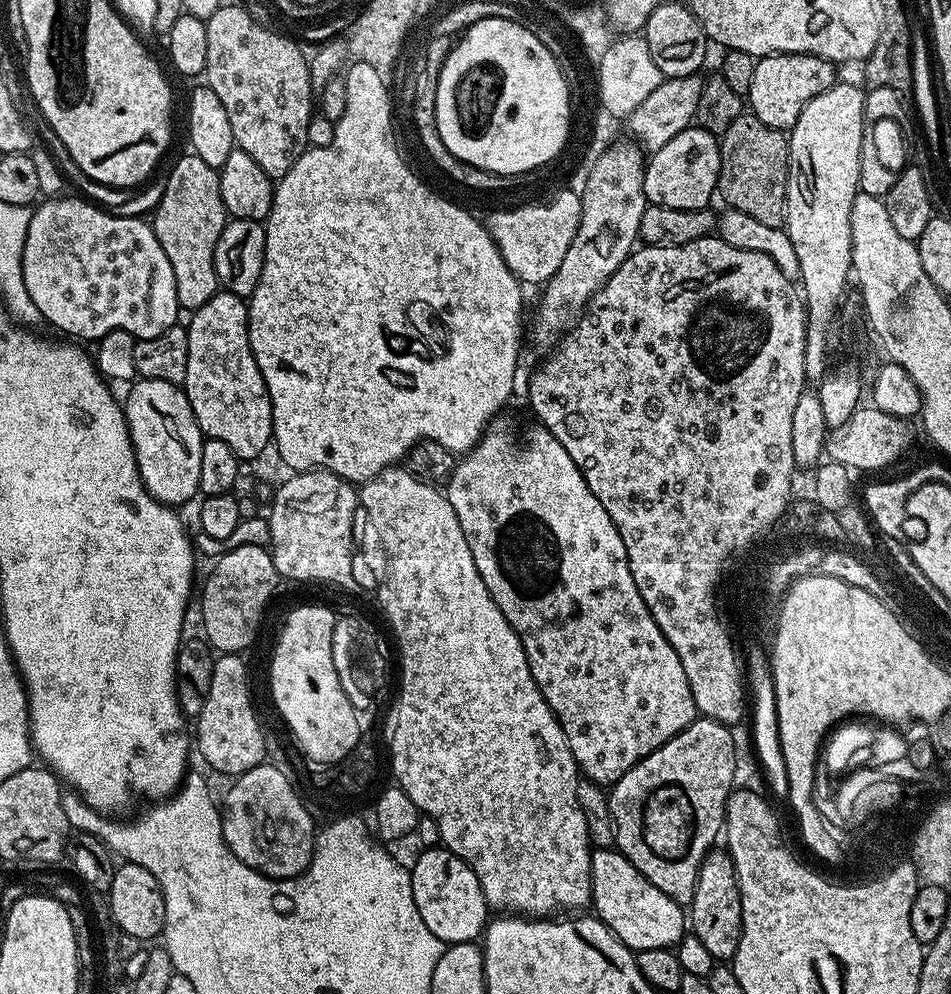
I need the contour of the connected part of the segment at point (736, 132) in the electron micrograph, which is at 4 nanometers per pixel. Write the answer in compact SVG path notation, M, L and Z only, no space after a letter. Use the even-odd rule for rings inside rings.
M742 114L730 122L730 126L719 137L720 177L716 183L719 199L725 200L728 208L742 214L750 214L757 222L771 228L784 228L786 198L788 197L788 138L781 129L766 126L757 116Z

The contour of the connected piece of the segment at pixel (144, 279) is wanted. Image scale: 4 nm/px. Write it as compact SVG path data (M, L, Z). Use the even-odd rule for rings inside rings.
M68 195L41 199L32 208L30 230L26 234L24 281L30 302L38 306L41 321L45 325L53 324L58 331L68 335L65 337L80 342L95 342L110 334L110 330L126 330L137 340L158 338L158 334L177 327L175 319L180 303L174 269L170 267L170 258L166 258L166 250L162 250L151 223L136 216L103 212Z

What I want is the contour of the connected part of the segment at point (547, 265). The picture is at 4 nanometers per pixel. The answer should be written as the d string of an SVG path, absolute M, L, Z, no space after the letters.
M573 194L560 195L560 199L552 207L542 208L537 212L496 216L488 232L500 247L506 266L516 275L521 285L543 286L556 273L558 266L562 266L562 258L566 258L566 250L570 250L570 242L574 242L579 225L580 197Z

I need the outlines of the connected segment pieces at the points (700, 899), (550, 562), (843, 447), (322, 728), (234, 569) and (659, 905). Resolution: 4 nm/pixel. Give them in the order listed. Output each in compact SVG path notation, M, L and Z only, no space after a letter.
M713 850L702 862L698 886L694 890L694 898L690 905L690 932L706 945L706 950L710 950L713 961L731 961L738 950L742 934L742 902L734 862L727 851Z
M504 418L493 420L480 441L457 459L455 468L446 480L446 495L450 506L454 506L454 514L458 514L458 526L462 526L462 534L466 534L474 566L478 566L478 574L482 574L482 582L486 582L490 598L494 598L506 622L510 622L518 634L530 662L530 674L534 674L534 682L538 690L542 690L542 698L546 698L550 710L566 734L566 742L570 746L570 754L574 754L577 769L595 784L611 786L618 782L618 778L622 778L622 774L626 774L626 770L646 758L646 754L658 750L658 746L670 742L674 734L686 730L686 726L695 722L698 718L696 703L686 678L686 670L682 670L682 662L678 654L674 654L674 646L666 642L662 630L658 630L658 622L654 622L646 602L642 602L638 586L634 586L634 574L630 574L626 546L622 546L622 534L618 534L610 514L606 514L606 506L594 498L590 486L586 486L586 478L582 478L578 466L574 466L574 458L566 454L566 446L562 446L554 434L546 430L539 431L530 433L524 444L519 444Z
M875 406L867 407L858 407L844 425L831 429L828 439L824 441L824 450L831 463L841 464L857 473L876 472L879 468L890 467L912 444L907 419L886 414Z
M303 608L292 616L288 625L275 662L275 692L280 708L291 720L299 743L317 760L333 760L340 756L347 761L360 740L362 723L353 719L334 670L334 657L329 651L332 618L324 609Z
M259 543L240 544L213 566L200 596L200 620L204 623L203 635L216 652L240 648L255 631L260 630L264 600L268 599L272 586L272 564Z
M596 848L590 862L590 878L592 879L591 907L594 909L596 919L602 921L633 952L675 949L680 939L686 935L685 909L678 902L674 902L674 898L666 898L666 894L662 894L662 890L658 890L654 882L647 880L619 850Z

